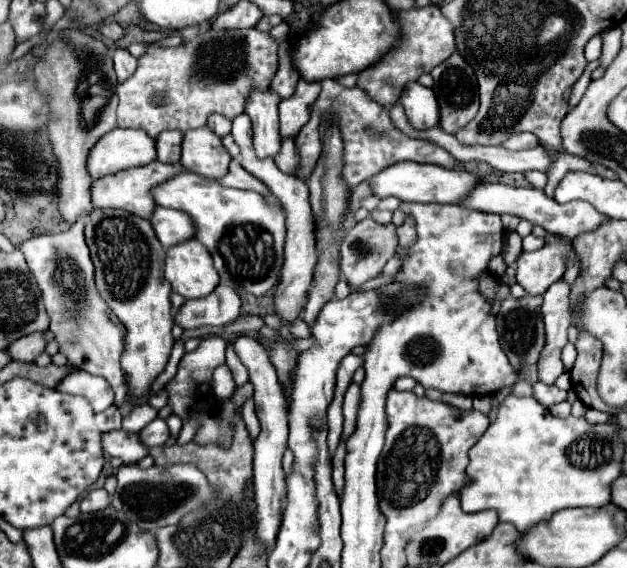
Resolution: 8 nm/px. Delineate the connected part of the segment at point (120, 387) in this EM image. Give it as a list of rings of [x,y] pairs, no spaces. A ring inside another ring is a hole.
[[[85,216],[62,234],[46,234],[26,240],[16,248],[24,254],[30,272],[34,274],[46,312],[50,316],[50,332],[54,332],[60,352],[66,354],[74,368],[86,370],[94,376],[102,376],[112,386],[116,406],[126,400],[124,372],[120,370],[120,352],[124,346],[124,326],[102,302],[94,286],[94,266],[86,246],[84,228]]]

